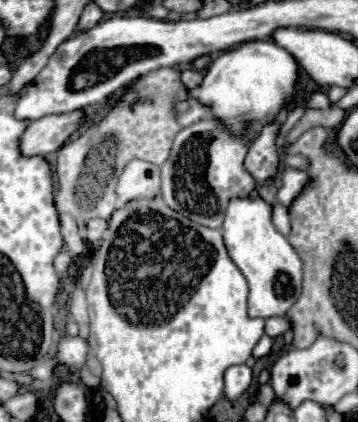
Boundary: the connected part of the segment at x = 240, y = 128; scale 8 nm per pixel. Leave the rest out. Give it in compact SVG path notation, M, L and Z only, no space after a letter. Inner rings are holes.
M250 40L222 52L204 74L200 86L190 90L200 104L234 136L244 136L254 124L270 124L278 118L280 110L294 102L298 84L298 62L290 52L270 40Z

